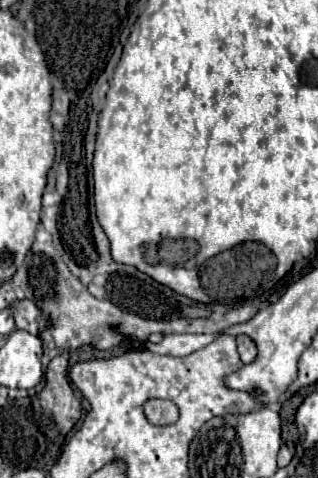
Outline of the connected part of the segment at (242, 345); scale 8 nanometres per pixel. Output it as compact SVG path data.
M245 335L237 337L237 351L239 351L239 357L241 357L243 363L251 363L257 357L255 343L249 337L245 337Z

